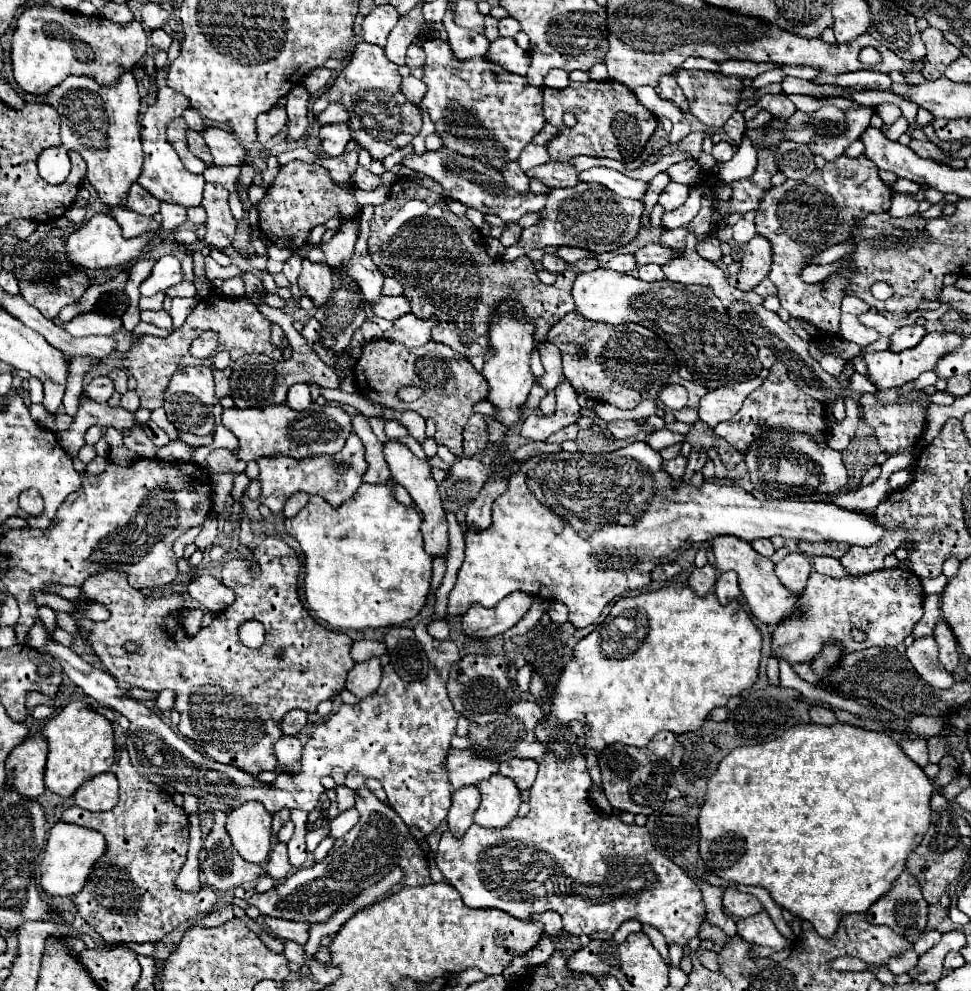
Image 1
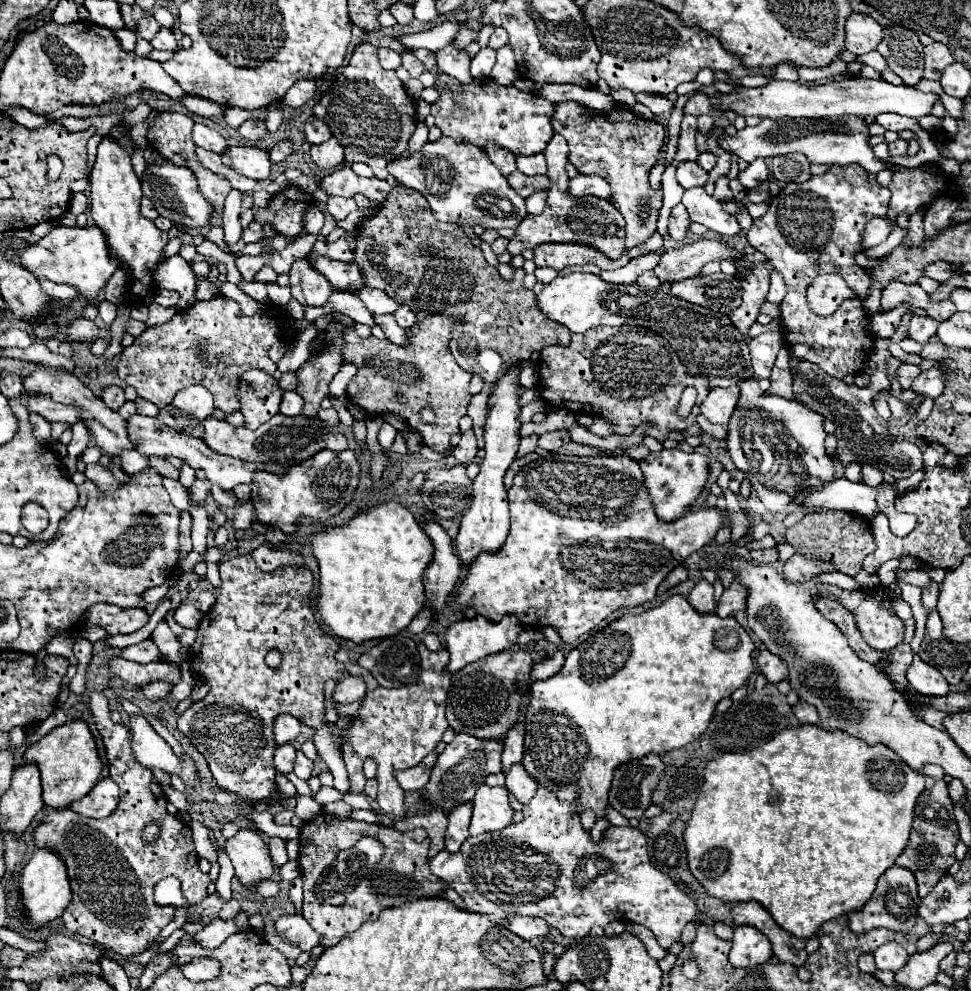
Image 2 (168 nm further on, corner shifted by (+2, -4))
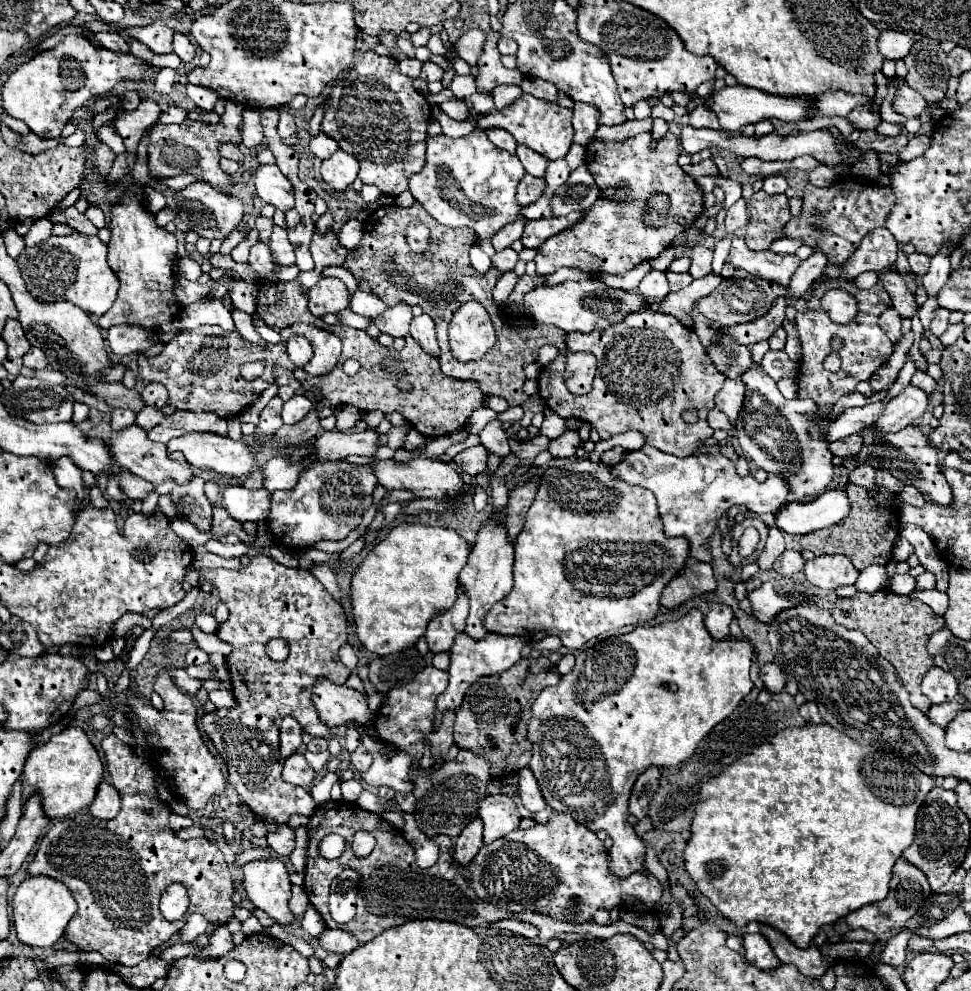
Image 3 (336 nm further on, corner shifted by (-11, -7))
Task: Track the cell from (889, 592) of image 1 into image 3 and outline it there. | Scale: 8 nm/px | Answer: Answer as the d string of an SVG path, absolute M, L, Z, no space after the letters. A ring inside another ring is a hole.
M774 662L764 664L764 666L760 668L760 680L764 682L764 688L766 688L770 694L782 692L782 690L784 690L784 684L786 684L786 678L784 678L780 666L774 664Z

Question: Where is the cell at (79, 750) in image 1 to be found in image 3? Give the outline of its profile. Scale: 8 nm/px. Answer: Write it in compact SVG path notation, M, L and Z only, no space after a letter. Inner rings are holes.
M64 728L62 732L52 734L52 738L48 742L36 746L28 754L28 760L26 760L24 772L22 772L22 808L32 794L38 794L42 800L42 810L48 818L64 818L72 812L78 812L92 804L92 800L96 796L96 788L102 782L102 772L104 772L104 766L100 762L96 748L90 744L86 732L80 728Z

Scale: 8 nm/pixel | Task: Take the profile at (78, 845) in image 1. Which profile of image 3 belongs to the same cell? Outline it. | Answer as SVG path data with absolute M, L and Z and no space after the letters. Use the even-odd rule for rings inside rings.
M26 878L18 886L12 900L12 918L20 944L40 946L40 948L54 946L54 942L64 934L64 928L74 916L76 908L78 906L74 904L70 890L62 882L50 878Z

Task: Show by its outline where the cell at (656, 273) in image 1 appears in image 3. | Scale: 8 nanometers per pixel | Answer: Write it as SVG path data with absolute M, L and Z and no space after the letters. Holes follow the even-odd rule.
M650 270L648 276L640 282L638 290L640 290L640 294L646 296L646 298L664 298L664 296L670 292L666 274L660 272L660 270Z

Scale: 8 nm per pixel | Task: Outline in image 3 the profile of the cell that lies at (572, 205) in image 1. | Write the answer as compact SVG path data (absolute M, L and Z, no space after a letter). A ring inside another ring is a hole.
M574 212L568 216L560 216L560 218L544 218L544 220L530 220L526 222L524 234L522 234L522 244L524 248L538 248L542 242L546 242L550 236L574 226L580 218L584 216L584 212Z

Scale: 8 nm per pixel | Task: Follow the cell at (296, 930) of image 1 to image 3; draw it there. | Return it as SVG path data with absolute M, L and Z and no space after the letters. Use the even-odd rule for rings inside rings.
M326 928L324 934L320 936L320 946L328 952L334 952L334 954L348 954L352 952L354 948L360 946L360 942L346 930L330 930Z

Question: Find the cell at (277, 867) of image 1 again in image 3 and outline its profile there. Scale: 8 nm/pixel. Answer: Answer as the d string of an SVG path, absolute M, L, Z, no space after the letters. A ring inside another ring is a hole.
M282 824L276 832L268 834L266 840L278 856L290 856L294 850L294 830L288 824Z

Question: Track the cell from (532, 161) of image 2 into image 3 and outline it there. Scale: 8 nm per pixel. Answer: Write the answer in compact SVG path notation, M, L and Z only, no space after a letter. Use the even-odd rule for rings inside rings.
M518 144L518 146L516 146L516 156L520 158L520 162L524 164L524 168L526 168L528 174L544 176L544 172L546 172L546 164L548 164L548 160L546 160L544 156L536 154L534 150L530 150L530 148L524 146L524 144Z

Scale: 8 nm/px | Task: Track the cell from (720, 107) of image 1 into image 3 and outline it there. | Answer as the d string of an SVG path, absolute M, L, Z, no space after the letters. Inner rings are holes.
M696 106L690 116L688 116L688 122L694 126L694 128L712 128L712 130L720 130L720 124L718 124L718 118L706 108L706 106Z

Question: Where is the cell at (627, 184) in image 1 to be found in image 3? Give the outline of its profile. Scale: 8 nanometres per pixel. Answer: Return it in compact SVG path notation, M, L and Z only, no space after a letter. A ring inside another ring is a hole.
M586 164L578 166L570 172L564 186L560 186L552 196L552 214L566 216L570 212L586 212L598 200L600 190L594 184L592 174L588 172Z

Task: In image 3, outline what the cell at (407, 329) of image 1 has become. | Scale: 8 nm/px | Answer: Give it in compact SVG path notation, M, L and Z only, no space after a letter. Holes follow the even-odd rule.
M396 304L392 308L386 308L376 320L374 324L380 328L380 332L386 332L394 338L398 336L406 336L410 322L412 322L412 308L406 304Z

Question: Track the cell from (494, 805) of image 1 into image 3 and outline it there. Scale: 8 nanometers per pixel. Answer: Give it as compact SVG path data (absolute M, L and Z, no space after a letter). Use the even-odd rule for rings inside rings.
M506 794L486 796L480 802L478 816L484 822L484 844L490 844L520 826L520 814L514 800Z

